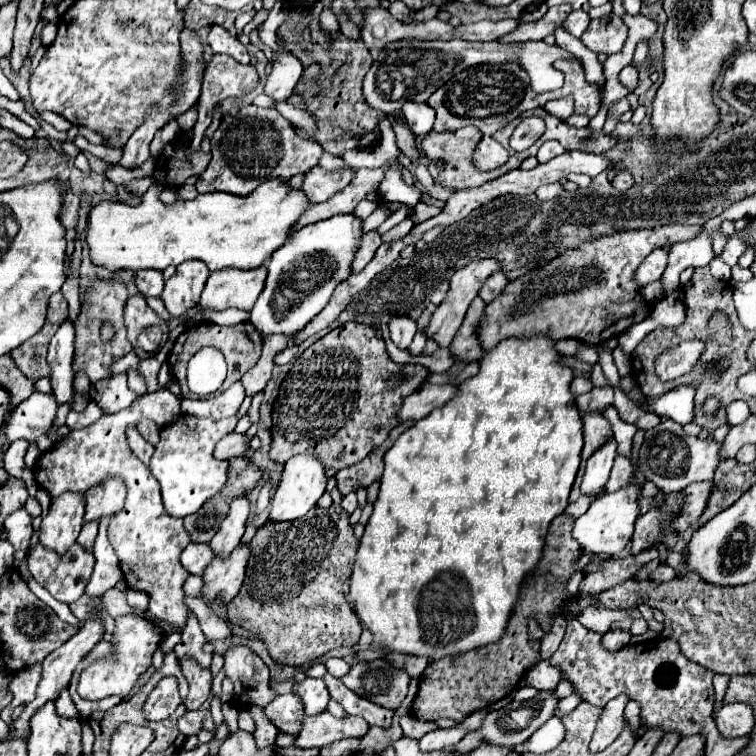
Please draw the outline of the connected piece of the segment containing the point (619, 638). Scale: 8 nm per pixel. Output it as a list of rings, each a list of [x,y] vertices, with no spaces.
[[[611,628],[609,632],[603,634],[603,646],[607,650],[621,650],[623,646],[627,646],[631,640],[631,634],[627,630],[621,630],[621,628]]]

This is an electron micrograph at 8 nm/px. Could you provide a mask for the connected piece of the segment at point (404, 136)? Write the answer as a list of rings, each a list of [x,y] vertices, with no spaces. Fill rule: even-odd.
[[[393,120],[393,122],[391,122],[391,128],[393,128],[393,132],[395,132],[399,150],[401,150],[409,160],[415,160],[415,158],[419,156],[419,152],[417,152],[415,136],[413,136],[411,130],[407,128],[407,124],[405,124],[403,120]]]

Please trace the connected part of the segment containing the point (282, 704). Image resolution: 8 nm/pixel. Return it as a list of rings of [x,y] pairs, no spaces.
[[[285,694],[277,696],[265,706],[265,716],[267,720],[283,734],[297,734],[301,730],[301,704],[297,704],[295,694]]]

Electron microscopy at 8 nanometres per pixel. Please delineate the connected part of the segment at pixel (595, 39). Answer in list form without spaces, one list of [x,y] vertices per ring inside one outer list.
[[[611,14],[607,20],[605,18],[591,20],[589,28],[585,30],[585,34],[581,34],[579,40],[595,54],[599,52],[615,54],[621,52],[625,38],[627,38],[627,26],[619,20],[619,16]]]

